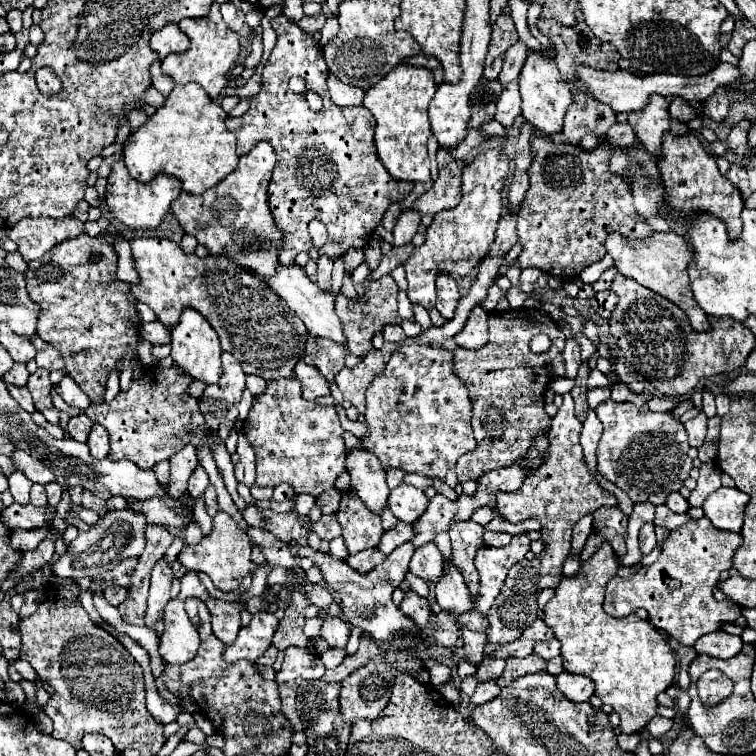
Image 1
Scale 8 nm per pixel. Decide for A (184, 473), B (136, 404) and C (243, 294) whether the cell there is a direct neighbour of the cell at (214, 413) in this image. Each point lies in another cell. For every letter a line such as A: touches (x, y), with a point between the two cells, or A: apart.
A: apart
B: touches (203, 417)
C: touches (237, 360)

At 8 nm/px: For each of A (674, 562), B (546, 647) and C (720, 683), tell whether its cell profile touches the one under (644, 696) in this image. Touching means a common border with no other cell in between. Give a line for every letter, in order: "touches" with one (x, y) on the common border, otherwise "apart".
A: touches (603, 602)
B: touches (560, 644)
C: apart

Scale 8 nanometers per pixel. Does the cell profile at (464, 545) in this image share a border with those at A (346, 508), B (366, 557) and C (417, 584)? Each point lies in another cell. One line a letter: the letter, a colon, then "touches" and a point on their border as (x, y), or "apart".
A: apart
B: apart
C: apart

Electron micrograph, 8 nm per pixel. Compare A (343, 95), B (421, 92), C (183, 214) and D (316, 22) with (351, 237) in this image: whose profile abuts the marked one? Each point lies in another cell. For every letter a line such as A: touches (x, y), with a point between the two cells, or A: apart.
A: touches (331, 99)
B: touches (376, 152)
C: touches (267, 202)
D: touches (302, 30)

